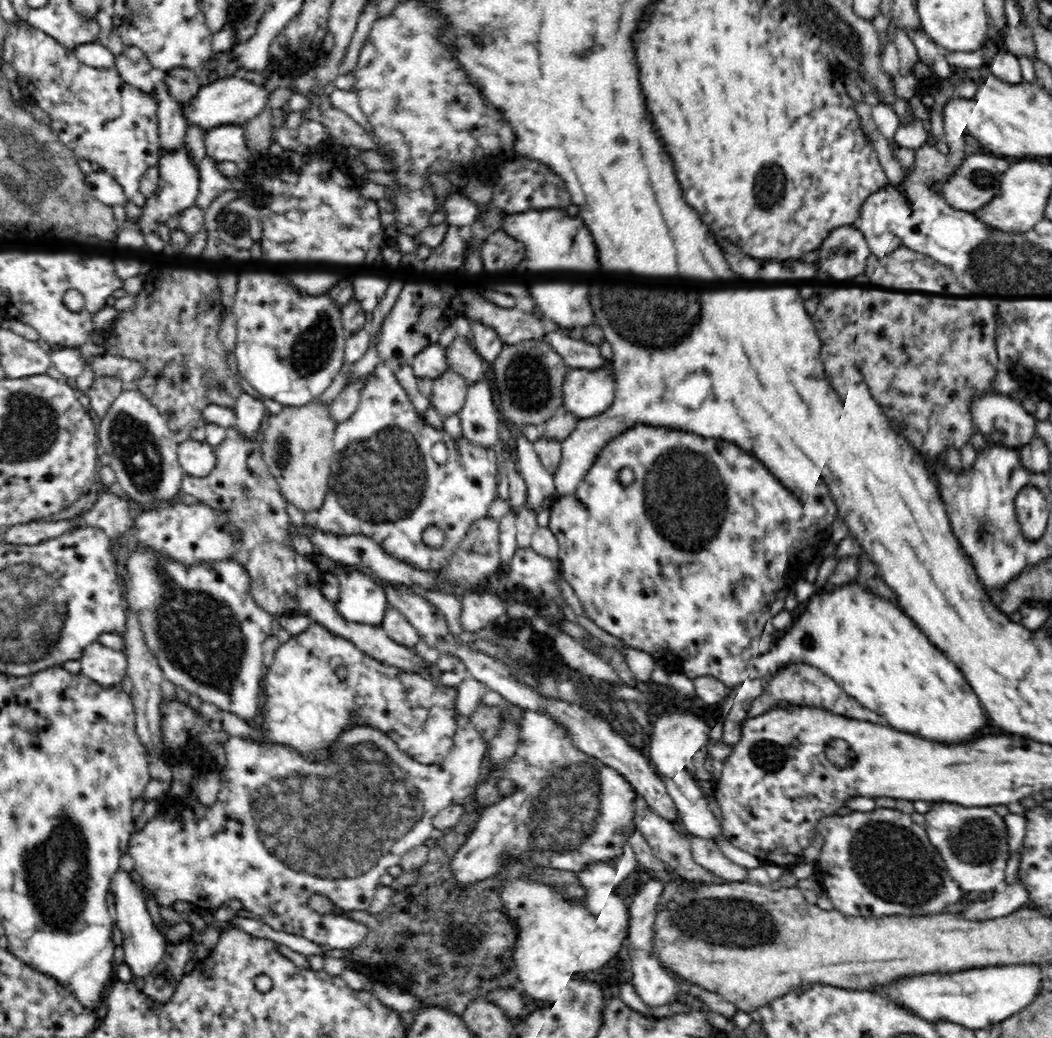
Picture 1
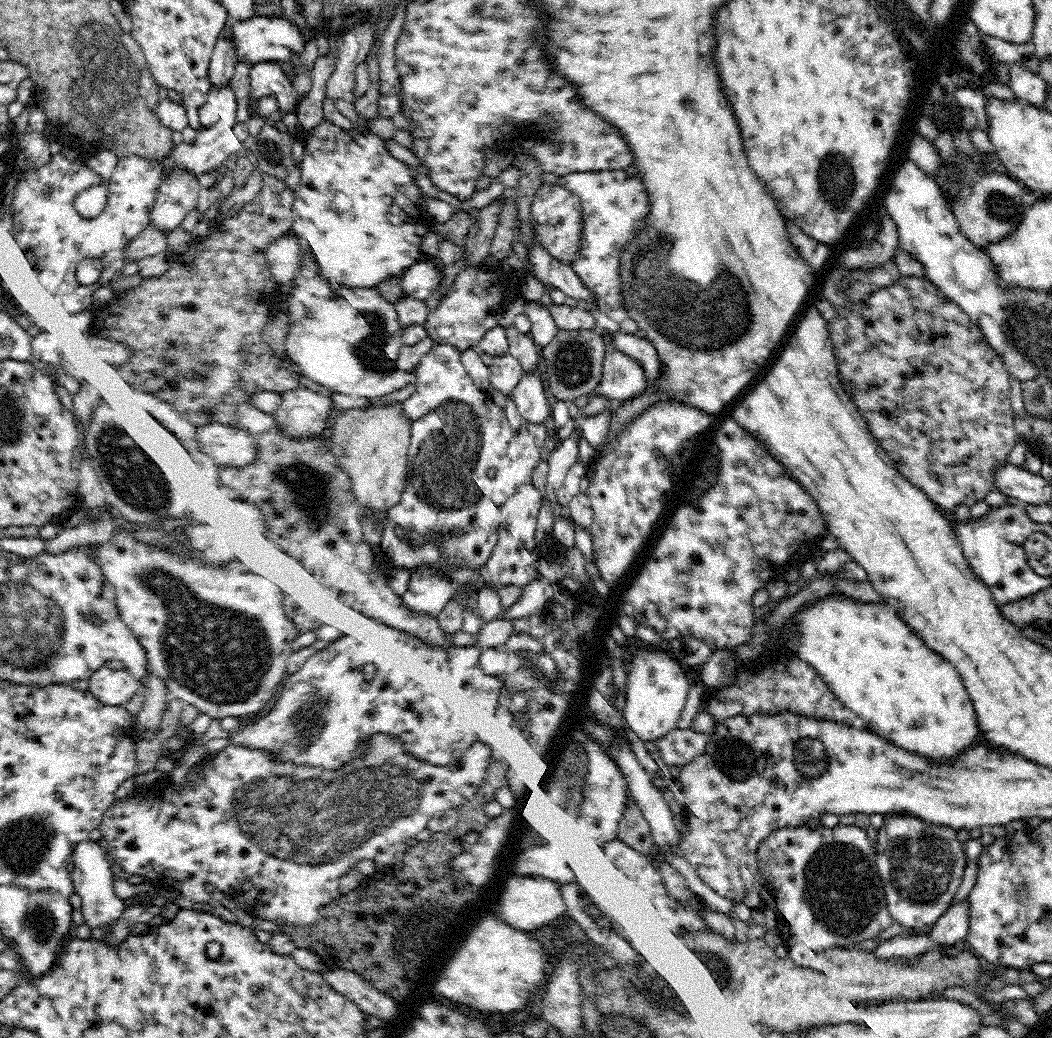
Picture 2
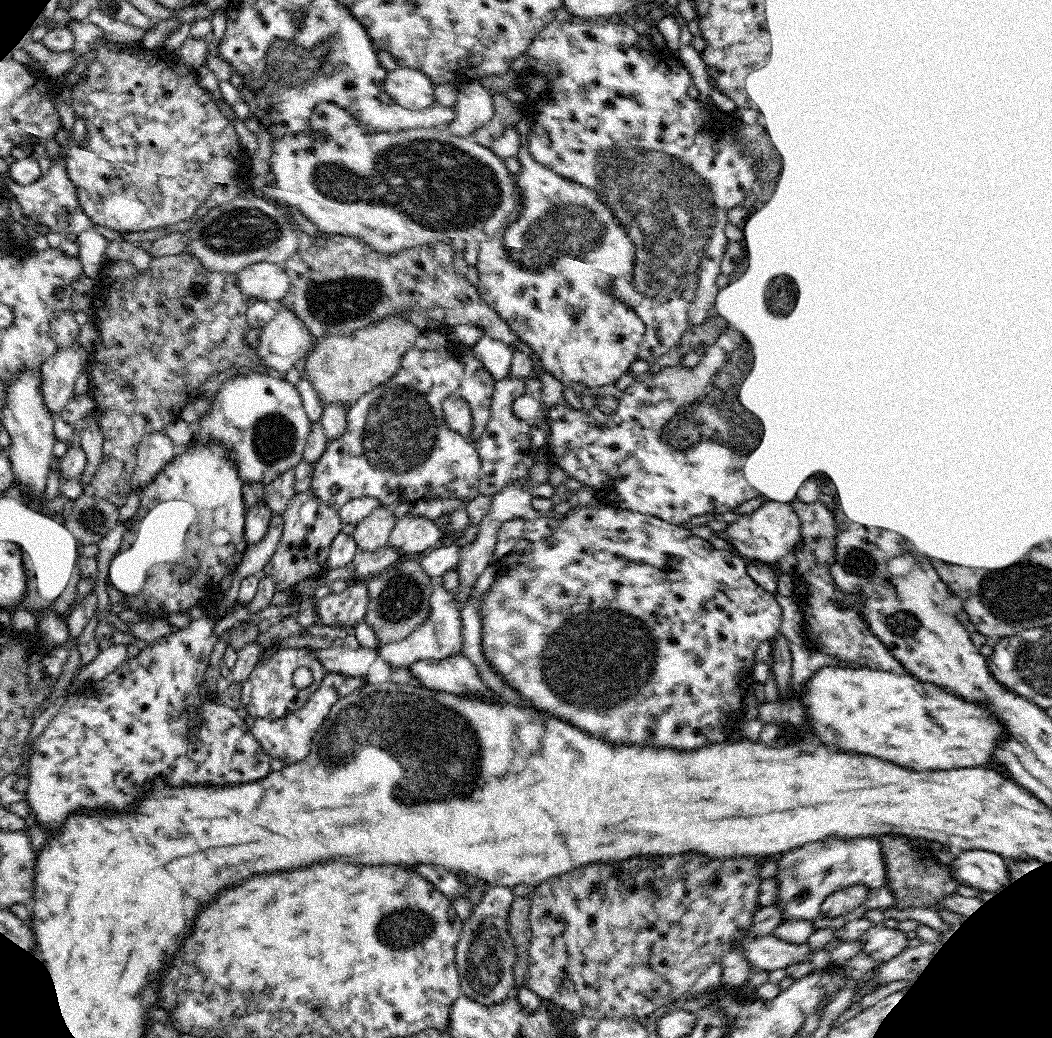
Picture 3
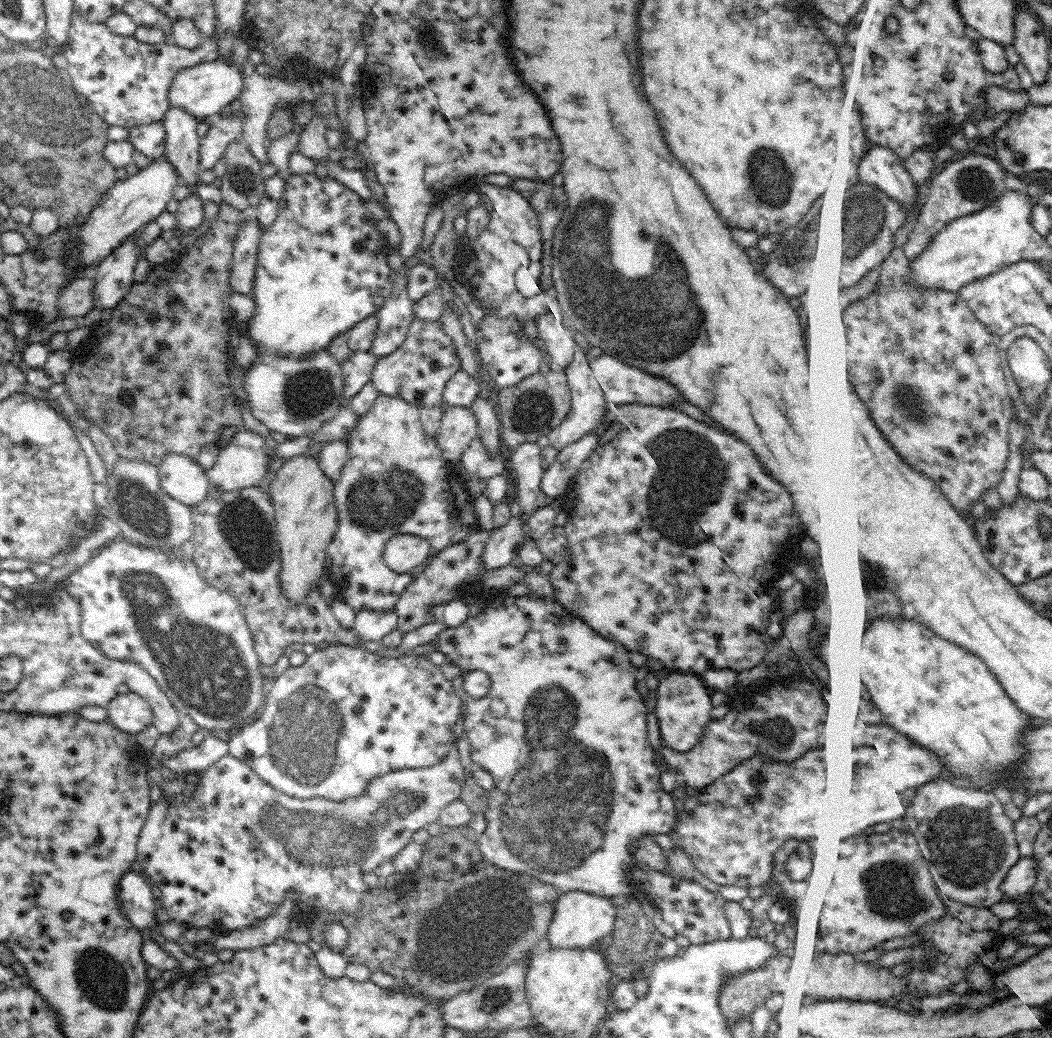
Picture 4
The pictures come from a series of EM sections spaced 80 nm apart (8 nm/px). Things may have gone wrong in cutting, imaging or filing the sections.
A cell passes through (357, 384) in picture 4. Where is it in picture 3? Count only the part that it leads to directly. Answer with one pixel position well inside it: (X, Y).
(278, 494)

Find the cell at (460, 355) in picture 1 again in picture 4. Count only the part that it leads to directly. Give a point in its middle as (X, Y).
(488, 420)

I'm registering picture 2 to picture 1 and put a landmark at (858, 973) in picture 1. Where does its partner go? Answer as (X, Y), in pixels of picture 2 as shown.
(806, 1023)

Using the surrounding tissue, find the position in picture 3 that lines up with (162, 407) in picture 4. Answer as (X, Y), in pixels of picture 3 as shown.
(196, 311)

